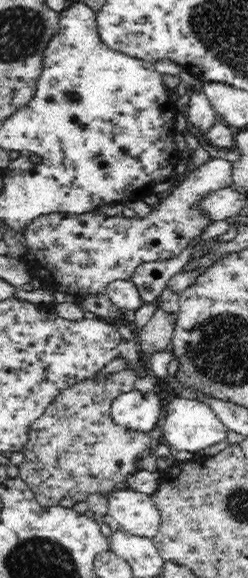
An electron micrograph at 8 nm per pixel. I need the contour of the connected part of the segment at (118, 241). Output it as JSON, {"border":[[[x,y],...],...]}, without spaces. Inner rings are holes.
{"border":[[[220,157],[210,158],[204,165],[188,172],[181,180],[172,185],[171,193],[162,200],[160,207],[144,217],[144,219],[124,219],[124,216],[108,217],[97,210],[84,214],[52,213],[42,214],[34,218],[26,226],[22,235],[27,241],[26,253],[22,261],[27,266],[32,277],[42,282],[45,287],[54,287],[54,291],[62,291],[75,297],[76,300],[86,296],[105,293],[108,284],[116,280],[130,280],[140,264],[149,261],[170,260],[179,256],[198,236],[212,223],[212,219],[199,208],[199,201],[228,187],[232,183],[232,164]]]}

